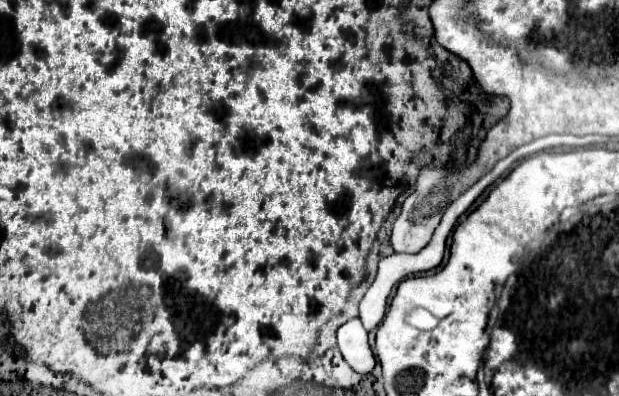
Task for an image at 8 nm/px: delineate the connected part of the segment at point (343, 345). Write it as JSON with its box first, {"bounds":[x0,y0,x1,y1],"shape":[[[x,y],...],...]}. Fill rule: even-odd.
{"bounds":[338,318,374,374],"shape":[[[354,318],[338,328],[338,348],[344,360],[360,374],[370,374],[374,370],[374,354],[368,344],[368,332],[364,330],[360,318]]]}

